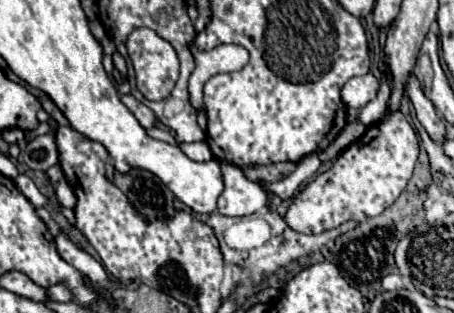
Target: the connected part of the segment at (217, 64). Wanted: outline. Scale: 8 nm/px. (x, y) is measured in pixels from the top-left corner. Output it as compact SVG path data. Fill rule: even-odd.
M194 43L190 45L196 59L196 69L190 77L190 101L196 109L202 109L202 87L218 73L240 71L248 63L248 51L240 45L220 45L212 51L200 51Z

